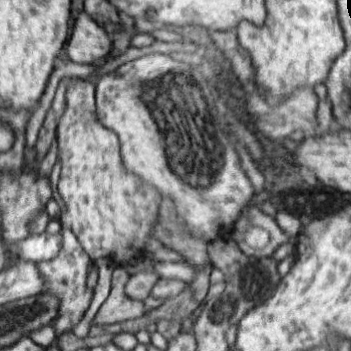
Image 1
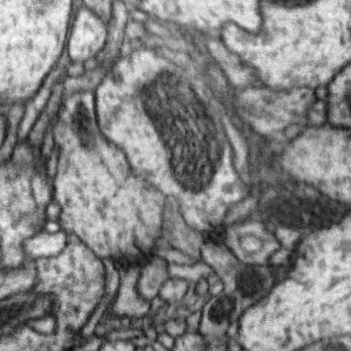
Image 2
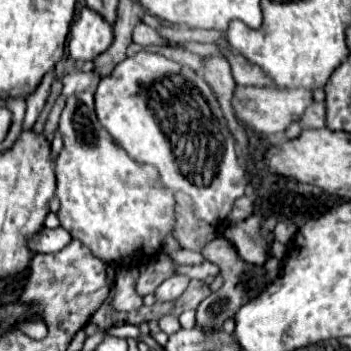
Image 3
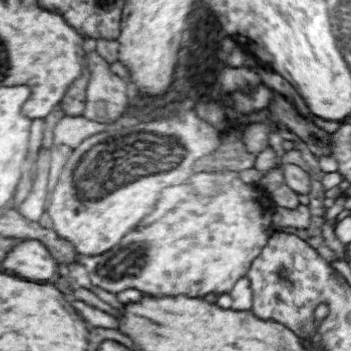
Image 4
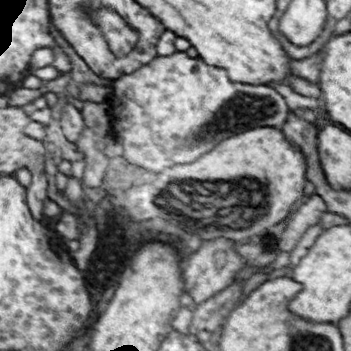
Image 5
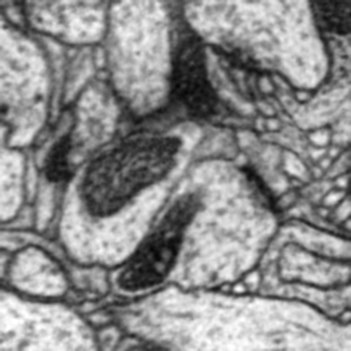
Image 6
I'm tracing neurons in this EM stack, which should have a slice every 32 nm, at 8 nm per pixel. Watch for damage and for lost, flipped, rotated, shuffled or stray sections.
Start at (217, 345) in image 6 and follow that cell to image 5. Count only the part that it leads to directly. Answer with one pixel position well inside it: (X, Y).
(228, 27)

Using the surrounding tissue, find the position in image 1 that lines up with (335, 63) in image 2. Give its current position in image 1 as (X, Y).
(325, 54)

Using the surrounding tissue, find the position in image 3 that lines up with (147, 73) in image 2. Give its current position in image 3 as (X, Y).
(150, 72)

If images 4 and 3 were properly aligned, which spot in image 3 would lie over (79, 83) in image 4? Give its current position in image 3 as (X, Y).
(270, 80)

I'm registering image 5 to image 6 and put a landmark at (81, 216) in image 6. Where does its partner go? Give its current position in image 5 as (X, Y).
(277, 189)

